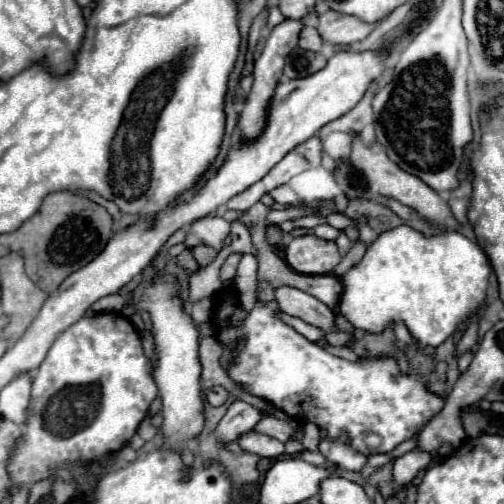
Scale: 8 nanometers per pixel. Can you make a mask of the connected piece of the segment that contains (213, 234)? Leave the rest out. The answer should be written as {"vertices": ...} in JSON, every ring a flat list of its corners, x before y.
{"vertices":[[202,217,190,225,186,235,186,247,192,249,196,245,208,245,214,251,224,247,224,239,230,235,230,223,222,217]]}

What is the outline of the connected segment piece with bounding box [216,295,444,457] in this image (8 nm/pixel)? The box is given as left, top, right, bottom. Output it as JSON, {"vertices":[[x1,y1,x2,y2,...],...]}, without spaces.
{"vertices":[[222,295,218,301,218,339,228,345,230,341,238,343,246,337,242,349,236,347,234,353,224,353,222,365,228,365,232,359,228,375,236,383,244,383,248,393,270,401,292,419,316,423,320,429,328,431,332,441,334,437,346,435,348,445,366,457,374,453,364,445,368,433,378,433,382,437,384,443,378,447,378,453,390,453,402,441,418,435,420,429,442,411,444,399,432,393,426,383,420,381,416,371,402,373,396,357,360,357,358,361,340,359,282,323,274,315,276,311,276,301,256,303,250,313,238,305,234,295]]}

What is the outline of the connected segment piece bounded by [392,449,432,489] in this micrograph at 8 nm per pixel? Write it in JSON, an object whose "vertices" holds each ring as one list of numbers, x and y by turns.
{"vertices":[[410,451,406,455,402,455,400,459,394,461,394,479,392,479,392,485,394,489,402,489,406,485,412,483,412,479,418,475,418,471,426,469,428,463,430,463,430,453,426,451]]}

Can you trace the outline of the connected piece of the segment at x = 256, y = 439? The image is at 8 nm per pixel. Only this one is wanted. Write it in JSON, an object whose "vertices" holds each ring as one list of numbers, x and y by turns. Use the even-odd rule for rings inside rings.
{"vertices":[[244,433,240,439,238,439,238,445,248,451,248,453,254,453,254,455,260,455,260,457,278,457,278,455,284,455,284,443,274,439,274,437,268,437,268,435,262,435,262,433]]}

